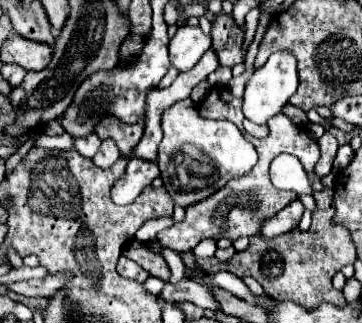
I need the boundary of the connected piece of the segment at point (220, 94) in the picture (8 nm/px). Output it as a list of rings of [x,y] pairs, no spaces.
[[[227,86],[211,88],[211,92],[201,102],[203,118],[213,120],[229,120],[237,128],[243,130],[243,112],[241,112],[241,98],[235,98]]]

